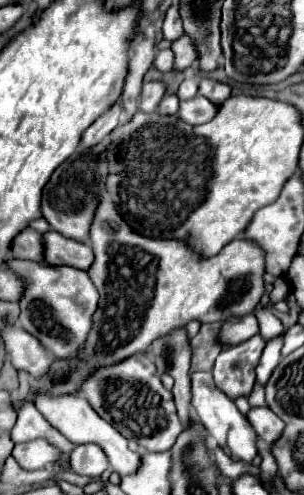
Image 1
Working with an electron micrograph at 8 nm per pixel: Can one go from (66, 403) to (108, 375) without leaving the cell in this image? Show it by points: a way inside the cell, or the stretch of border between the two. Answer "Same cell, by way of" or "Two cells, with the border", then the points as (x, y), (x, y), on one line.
Two cells, with the border (76, 393), (84, 396), (84, 399), (87, 399), (91, 408), (103, 420), (111, 424), (115, 430), (118, 430), (130, 443)

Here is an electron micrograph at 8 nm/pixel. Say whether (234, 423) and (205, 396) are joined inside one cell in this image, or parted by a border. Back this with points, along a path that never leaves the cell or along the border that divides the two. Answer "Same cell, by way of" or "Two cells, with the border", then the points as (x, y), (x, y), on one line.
Same cell, by way of (223, 408)

